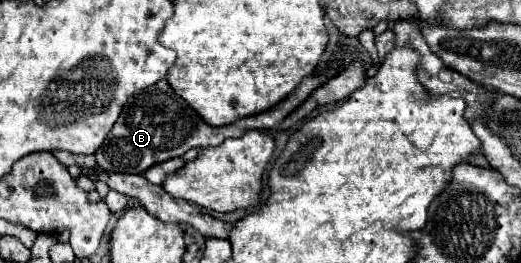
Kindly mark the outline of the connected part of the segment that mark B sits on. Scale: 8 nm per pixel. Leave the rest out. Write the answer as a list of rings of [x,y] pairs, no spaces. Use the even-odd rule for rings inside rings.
[[[311,76],[297,86],[285,100],[281,100],[271,110],[265,110],[257,116],[241,118],[229,126],[209,126],[183,98],[175,94],[175,90],[169,86],[169,82],[163,78],[157,84],[135,92],[123,106],[123,112],[119,120],[115,122],[113,130],[109,132],[109,138],[105,138],[103,148],[97,150],[97,166],[105,172],[123,172],[123,174],[145,174],[147,168],[183,156],[189,148],[207,148],[207,146],[219,146],[227,138],[239,138],[251,128],[267,128],[275,130],[305,98],[319,88],[319,78]]]

